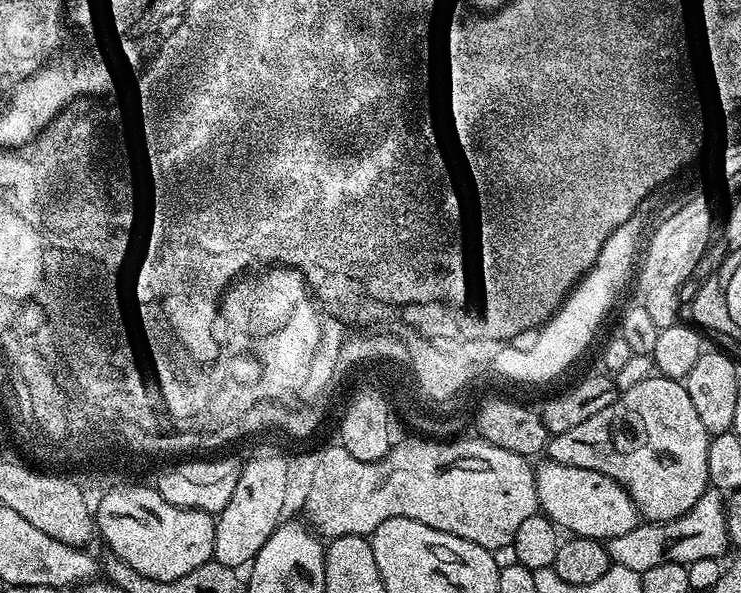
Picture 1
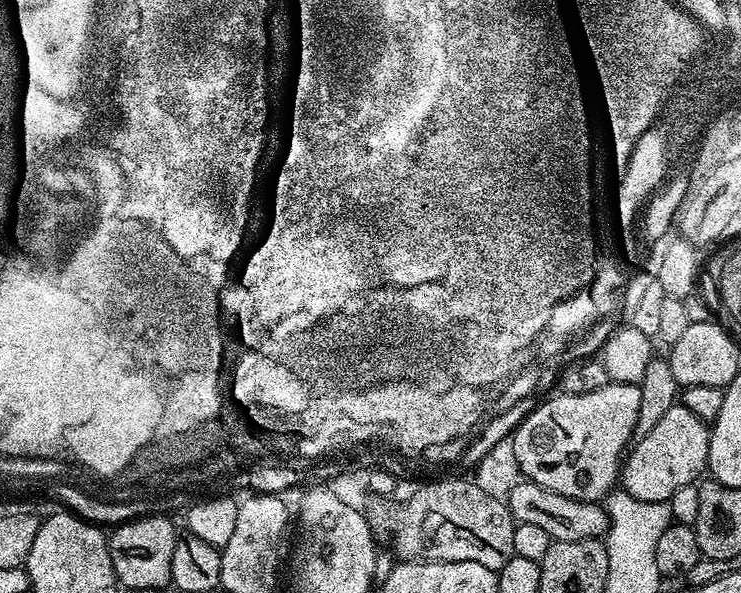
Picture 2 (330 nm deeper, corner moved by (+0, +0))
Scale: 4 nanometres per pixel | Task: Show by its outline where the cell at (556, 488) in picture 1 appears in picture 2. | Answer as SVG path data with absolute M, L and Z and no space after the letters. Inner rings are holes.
M682 403L673 404L642 442L631 445L622 464L623 491L638 498L638 502L671 501L671 496L678 495L687 484L695 485L707 469L709 435L710 428L705 420L684 408Z

